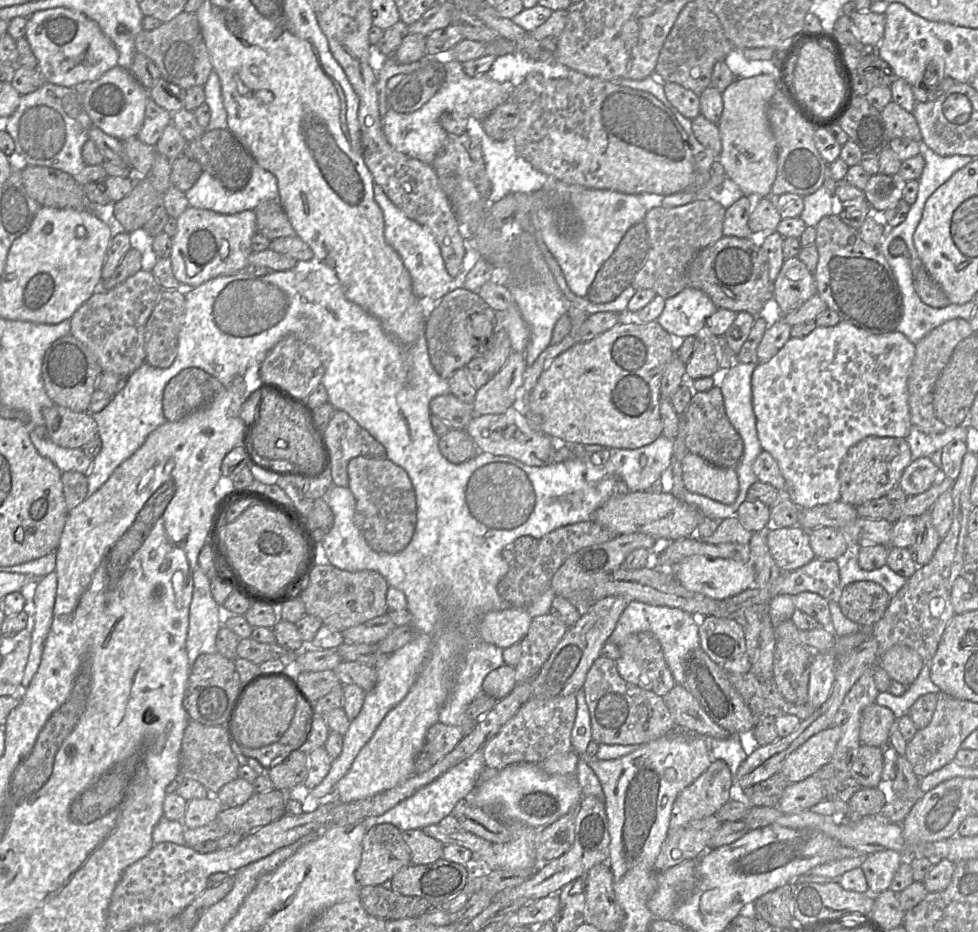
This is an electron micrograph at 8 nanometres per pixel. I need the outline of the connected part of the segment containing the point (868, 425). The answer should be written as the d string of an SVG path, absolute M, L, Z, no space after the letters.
M840 321L833 327L816 327L803 338L791 337L779 352L768 362L756 365L752 374L752 404L756 417L756 429L760 445L777 461L786 482L787 496L800 509L812 508L817 505L828 504L840 500L840 484L838 469L840 463L852 446L869 436L906 438L912 428L908 404L907 380L915 357L915 344L900 332L883 335L868 333L846 321Z

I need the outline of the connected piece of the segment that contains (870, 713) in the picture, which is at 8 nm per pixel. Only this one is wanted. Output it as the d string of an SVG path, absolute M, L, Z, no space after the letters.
M876 702L867 706L861 716L860 740L862 744L882 747L888 743L890 728L897 718L894 713Z

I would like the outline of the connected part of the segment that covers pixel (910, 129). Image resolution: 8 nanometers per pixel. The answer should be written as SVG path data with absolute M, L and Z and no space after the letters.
M889 102L881 111L889 139L908 138L917 142L921 141L921 133L917 121L912 114L896 102Z

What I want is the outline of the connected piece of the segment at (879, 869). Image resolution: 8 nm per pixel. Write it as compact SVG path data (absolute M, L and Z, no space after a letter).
M895 850L877 851L867 855L861 865L869 892L876 896L888 890L901 862L906 858Z

